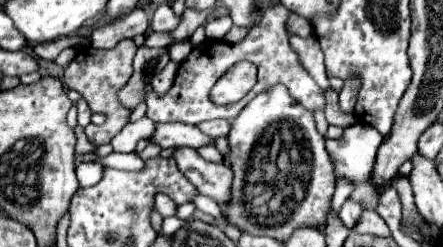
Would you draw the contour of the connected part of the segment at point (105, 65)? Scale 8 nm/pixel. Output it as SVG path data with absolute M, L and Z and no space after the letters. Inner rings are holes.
M122 39L116 47L112 47L108 51L100 51L100 49L94 49L94 47L84 47L84 49L78 51L78 55L72 59L66 67L66 71L64 71L66 87L78 91L88 101L92 111L106 113L106 117L108 117L108 121L100 127L96 127L96 125L86 127L86 137L92 145L110 143L110 139L124 129L124 125L128 123L128 119L132 115L132 111L128 111L128 107L124 107L120 103L120 99L116 99L116 95L118 95L120 87L124 87L124 83L128 83L128 79L132 77L132 59L134 59L136 49L138 47L134 45L132 39Z

